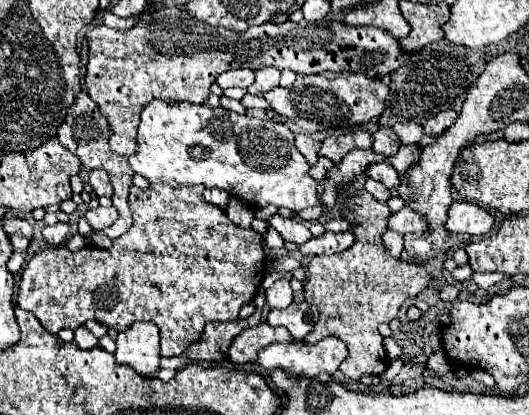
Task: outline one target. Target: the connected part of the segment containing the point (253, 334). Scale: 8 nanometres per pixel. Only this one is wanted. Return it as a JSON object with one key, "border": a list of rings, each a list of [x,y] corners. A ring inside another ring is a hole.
{"border":[[[260,323],[256,327],[248,327],[234,339],[230,345],[230,361],[234,365],[252,363],[258,357],[258,351],[270,343],[292,343],[294,337],[286,327],[270,327],[268,323]]]}

